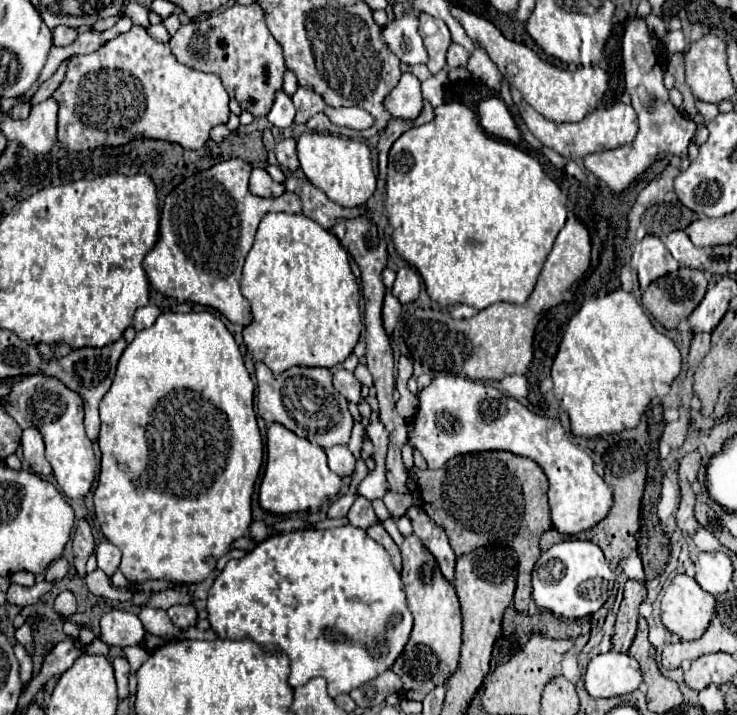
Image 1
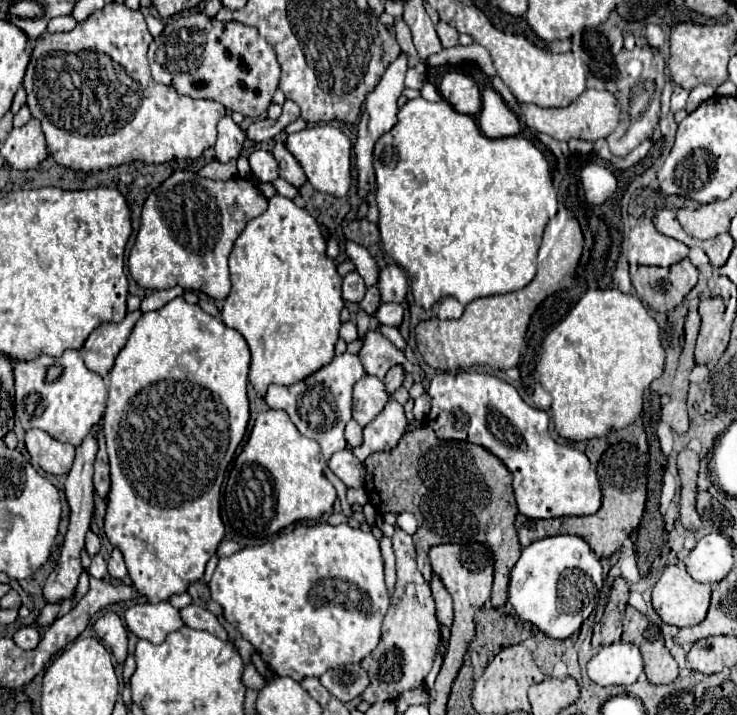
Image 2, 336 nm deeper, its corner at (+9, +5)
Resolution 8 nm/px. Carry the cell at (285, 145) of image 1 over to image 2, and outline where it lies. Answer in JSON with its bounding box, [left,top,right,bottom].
[273,139,307,187]

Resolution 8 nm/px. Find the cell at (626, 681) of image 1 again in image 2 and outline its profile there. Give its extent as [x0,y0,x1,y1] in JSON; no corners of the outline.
[587,643,643,685]

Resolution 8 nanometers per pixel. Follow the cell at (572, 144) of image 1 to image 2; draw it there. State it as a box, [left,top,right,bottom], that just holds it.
[521,89,619,141]

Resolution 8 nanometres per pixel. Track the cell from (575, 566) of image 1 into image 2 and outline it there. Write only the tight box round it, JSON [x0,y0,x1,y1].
[509,535,603,639]

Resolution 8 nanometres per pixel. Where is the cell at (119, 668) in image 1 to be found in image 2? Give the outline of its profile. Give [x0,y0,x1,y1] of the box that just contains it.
[93,611,127,663]

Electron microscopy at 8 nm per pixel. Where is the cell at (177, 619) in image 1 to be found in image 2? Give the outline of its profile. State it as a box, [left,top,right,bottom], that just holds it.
[181,605,229,641]

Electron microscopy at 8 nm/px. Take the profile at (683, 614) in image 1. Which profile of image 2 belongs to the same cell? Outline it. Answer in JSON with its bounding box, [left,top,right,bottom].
[653,565,711,627]

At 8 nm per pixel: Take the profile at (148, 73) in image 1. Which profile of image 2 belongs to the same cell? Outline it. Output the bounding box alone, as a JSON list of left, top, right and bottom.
[23,1,225,173]

